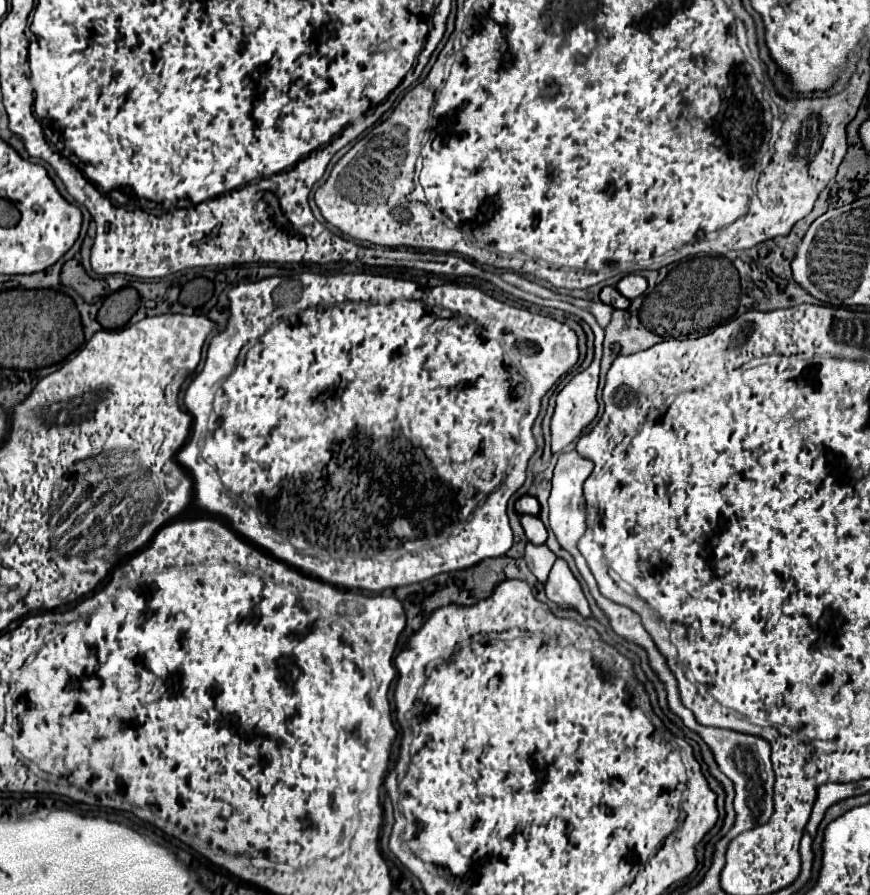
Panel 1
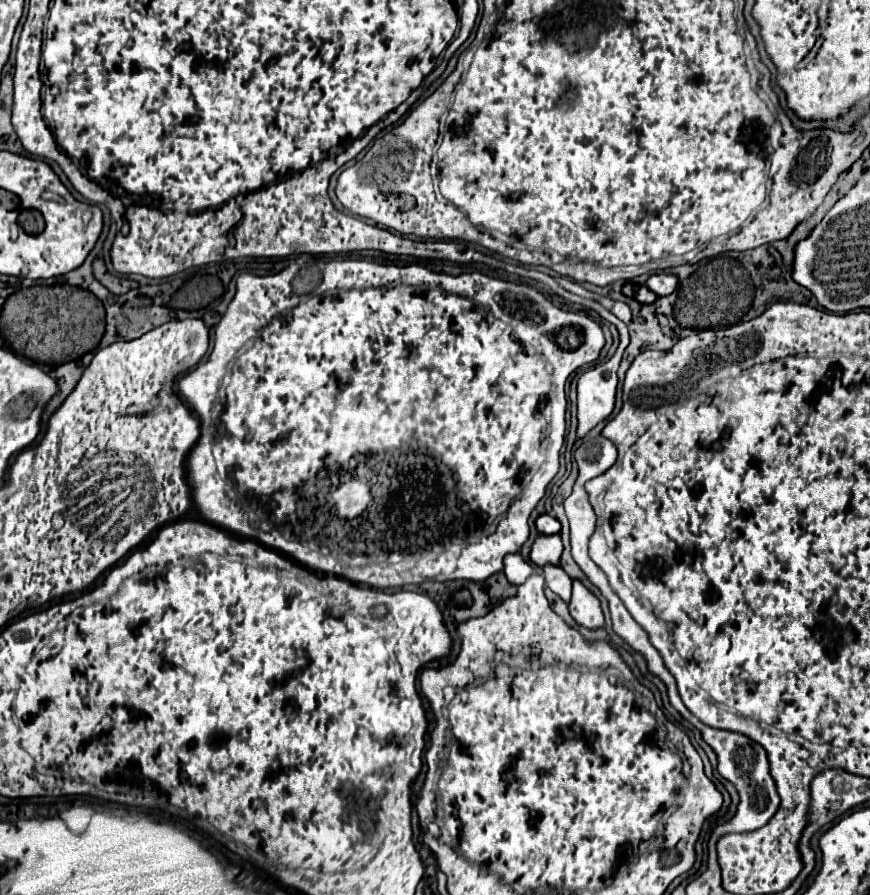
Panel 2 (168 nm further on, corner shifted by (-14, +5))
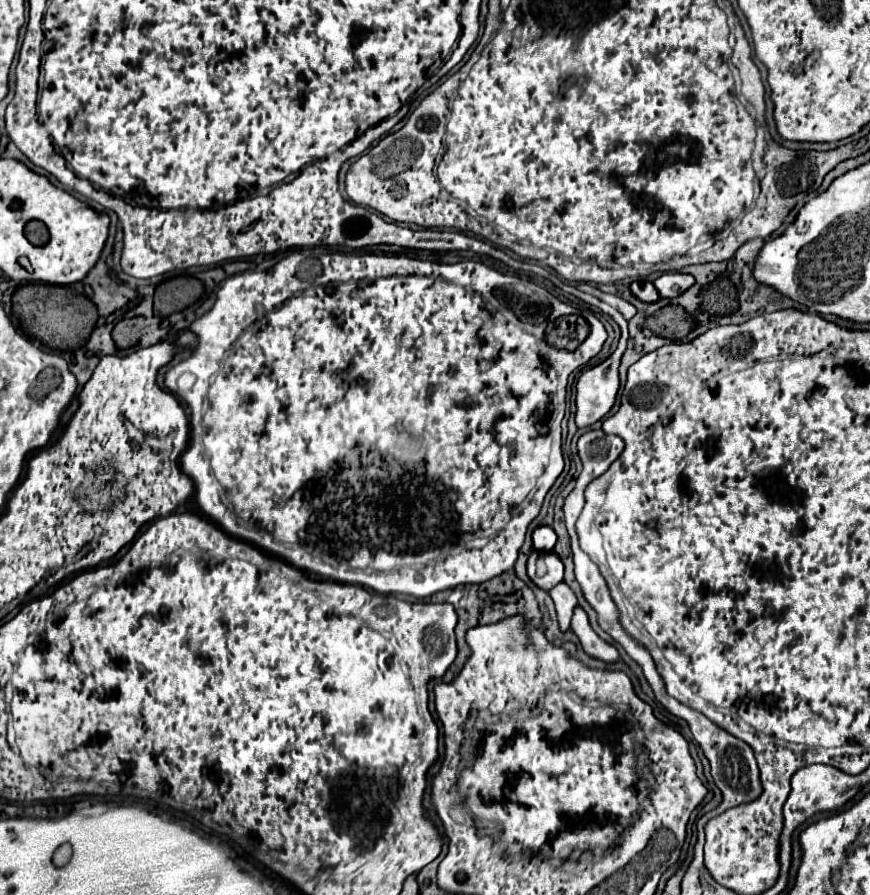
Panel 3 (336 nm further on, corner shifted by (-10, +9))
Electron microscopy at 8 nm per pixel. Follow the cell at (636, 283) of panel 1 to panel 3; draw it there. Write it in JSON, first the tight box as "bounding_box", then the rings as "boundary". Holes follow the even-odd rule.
{"bounding_box":[654,273,694,299],"boundary":[[[662,273],[654,281],[654,287],[658,289],[660,297],[666,297],[666,299],[678,297],[690,285],[694,285],[694,277],[692,275],[684,275],[684,273]]]}

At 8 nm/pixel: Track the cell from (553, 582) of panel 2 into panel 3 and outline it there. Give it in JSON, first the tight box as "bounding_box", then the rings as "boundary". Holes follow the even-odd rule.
{"bounding_box":[550,583,576,631],"boundary":[[[556,583],[552,589],[550,589],[550,597],[556,605],[556,613],[558,613],[558,623],[560,623],[560,629],[562,631],[568,631],[570,629],[570,619],[572,619],[572,611],[576,607],[576,595],[574,591],[564,583]]]}

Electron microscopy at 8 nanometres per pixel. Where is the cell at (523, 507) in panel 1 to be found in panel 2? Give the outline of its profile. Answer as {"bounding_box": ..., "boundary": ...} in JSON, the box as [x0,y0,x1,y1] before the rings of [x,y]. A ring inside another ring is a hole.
{"bounding_box":[536,513,560,535],"boundary":[[[544,513],[544,515],[540,515],[536,519],[536,529],[542,535],[554,535],[554,533],[560,533],[560,521]]]}

